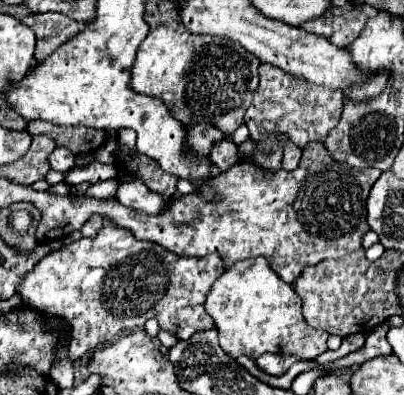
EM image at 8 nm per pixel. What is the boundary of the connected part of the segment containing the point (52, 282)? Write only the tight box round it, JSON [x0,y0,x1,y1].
[18,226,224,360]

